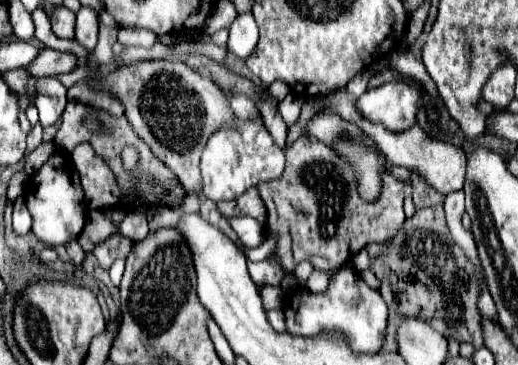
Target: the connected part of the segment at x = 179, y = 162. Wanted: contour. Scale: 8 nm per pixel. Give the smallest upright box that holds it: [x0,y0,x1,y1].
[105,60,237,194]

